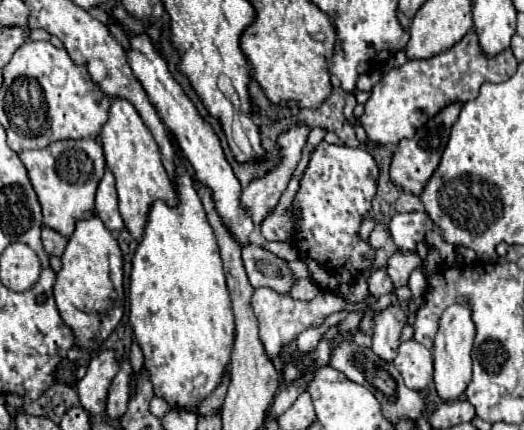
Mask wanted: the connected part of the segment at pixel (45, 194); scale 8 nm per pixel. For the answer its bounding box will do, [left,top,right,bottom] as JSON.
[20,139,106,237]

